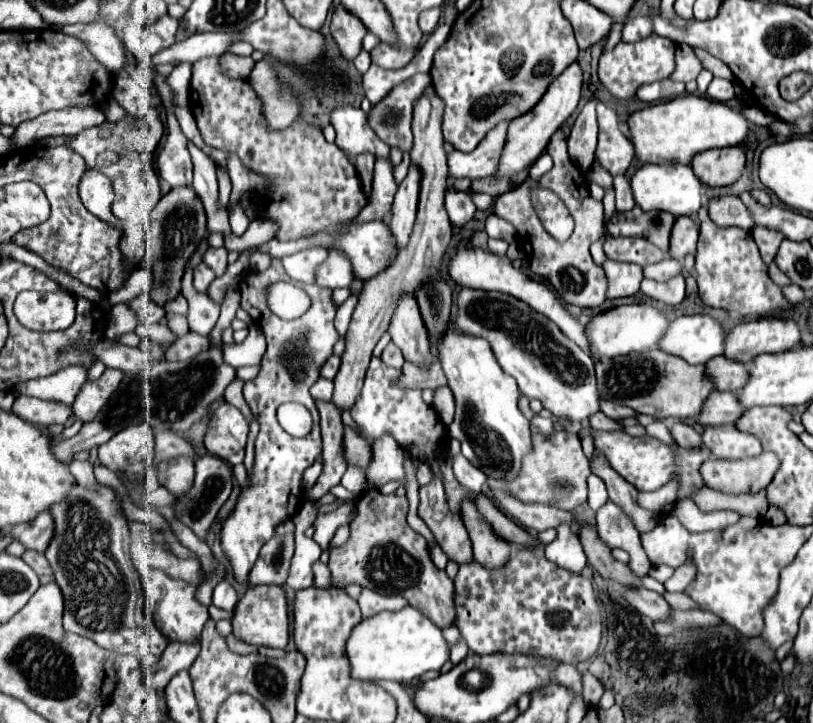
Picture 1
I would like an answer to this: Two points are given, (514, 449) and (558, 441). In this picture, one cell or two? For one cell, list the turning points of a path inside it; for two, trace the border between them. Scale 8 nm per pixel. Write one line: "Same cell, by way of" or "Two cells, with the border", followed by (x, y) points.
Two cells, with the border (487, 478), (493, 477), (494, 479), (508, 481), (516, 479), (517, 474), (520, 473), (523, 456), (530, 453), (532, 448), (531, 432)

